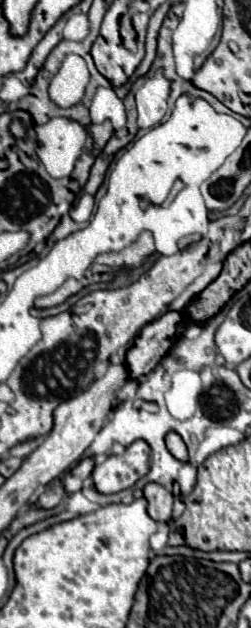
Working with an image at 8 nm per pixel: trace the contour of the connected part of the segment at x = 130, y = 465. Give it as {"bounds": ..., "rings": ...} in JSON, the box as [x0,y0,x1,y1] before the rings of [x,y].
{"bounds":[93,440,151,494],"rings":[[[137,440],[121,456],[109,456],[93,470],[93,486],[103,494],[131,488],[149,472],[151,448],[145,440]]]}

